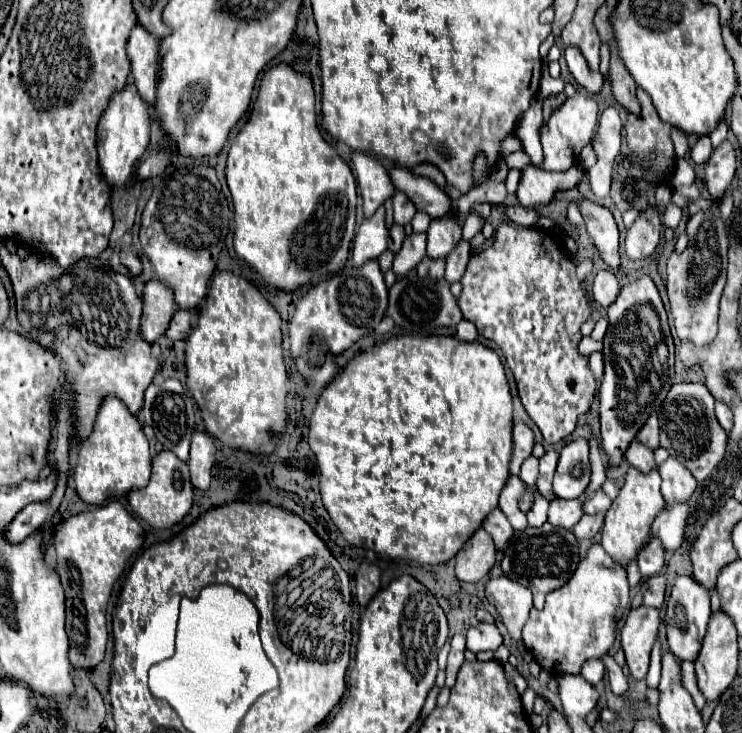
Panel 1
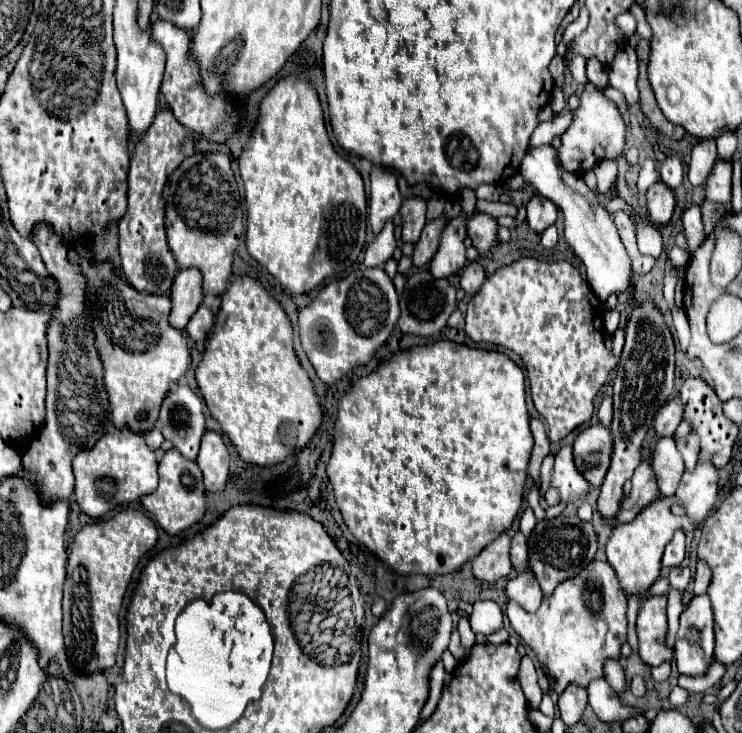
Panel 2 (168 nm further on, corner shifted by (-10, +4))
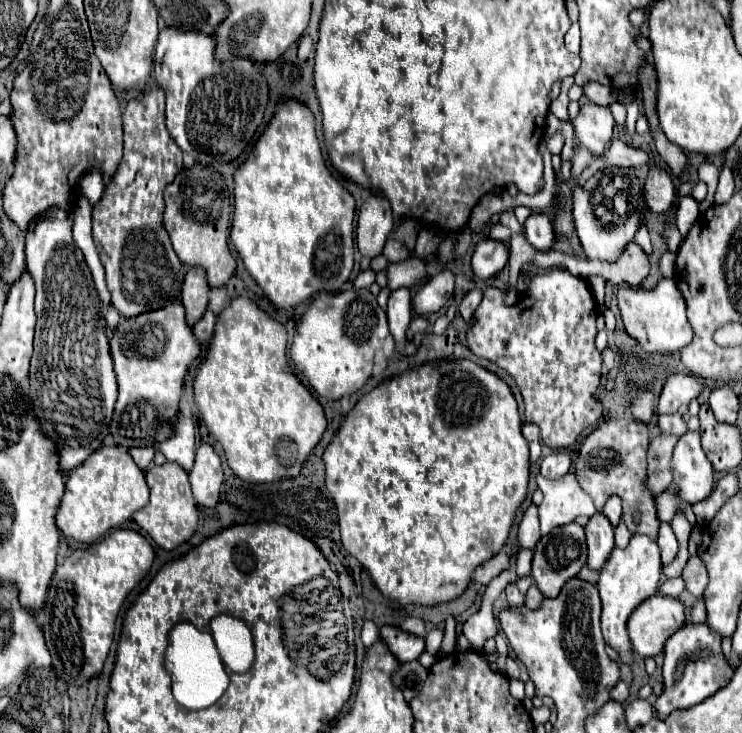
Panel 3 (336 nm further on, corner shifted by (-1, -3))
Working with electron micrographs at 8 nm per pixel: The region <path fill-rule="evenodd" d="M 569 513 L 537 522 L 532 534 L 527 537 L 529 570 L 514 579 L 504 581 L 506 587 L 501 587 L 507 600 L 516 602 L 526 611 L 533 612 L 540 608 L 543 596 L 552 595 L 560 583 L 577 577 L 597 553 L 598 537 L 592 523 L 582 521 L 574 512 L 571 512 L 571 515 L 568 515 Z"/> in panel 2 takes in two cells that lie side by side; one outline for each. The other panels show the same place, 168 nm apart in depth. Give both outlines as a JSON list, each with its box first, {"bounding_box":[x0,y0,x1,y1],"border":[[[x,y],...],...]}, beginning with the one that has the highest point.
[{"bounding_box":[527,512,598,596],"border":[[[571,512],[571,515],[568,515],[569,513],[537,522],[532,534],[527,537],[529,570],[532,570],[539,582],[543,596],[552,595],[560,583],[577,577],[593,561],[597,553],[598,537],[592,523],[582,521],[574,512]]]},{"bounding_box":[501,570,543,612],"border":[[[526,570],[514,579],[506,580],[501,589],[507,600],[512,600],[521,605],[526,611],[533,612],[540,608],[543,592],[532,570]]]}]

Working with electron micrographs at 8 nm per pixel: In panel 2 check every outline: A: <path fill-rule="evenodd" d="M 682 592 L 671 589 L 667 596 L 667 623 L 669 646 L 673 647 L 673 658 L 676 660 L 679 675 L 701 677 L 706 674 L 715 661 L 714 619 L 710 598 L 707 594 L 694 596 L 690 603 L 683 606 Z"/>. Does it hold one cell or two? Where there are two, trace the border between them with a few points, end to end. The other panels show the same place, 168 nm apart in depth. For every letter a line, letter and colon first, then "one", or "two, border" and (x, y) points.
A: two, border (685, 606), (678, 618), (678, 628), (675, 633), (673, 647)

